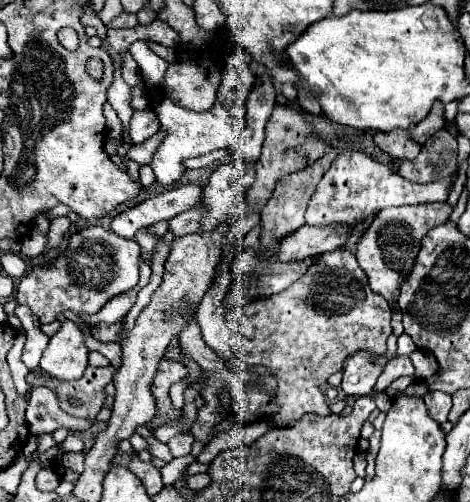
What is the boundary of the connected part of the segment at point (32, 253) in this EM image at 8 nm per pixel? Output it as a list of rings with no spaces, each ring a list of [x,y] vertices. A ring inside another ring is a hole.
[[[32,230],[30,236],[24,238],[20,254],[26,256],[26,258],[36,258],[44,250],[44,244],[46,244],[46,234],[40,234],[40,232]]]

